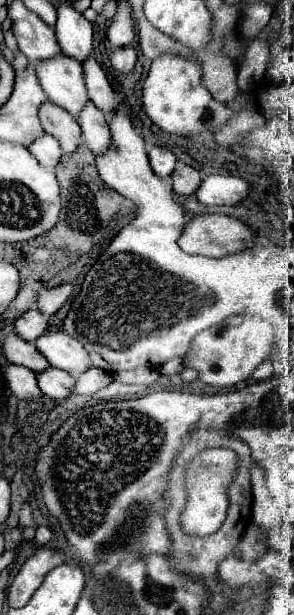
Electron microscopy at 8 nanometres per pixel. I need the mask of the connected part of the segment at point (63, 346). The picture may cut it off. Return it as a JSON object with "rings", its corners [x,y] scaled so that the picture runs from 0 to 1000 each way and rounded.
{"rings":[[[218,538],[150,541],[143,548],[129,548],[129,554],[116,554],[116,561],[190,600],[272,610],[313,597],[293,567]]]}

